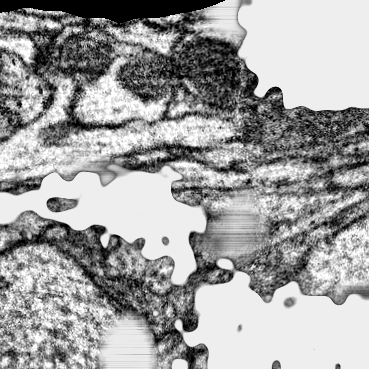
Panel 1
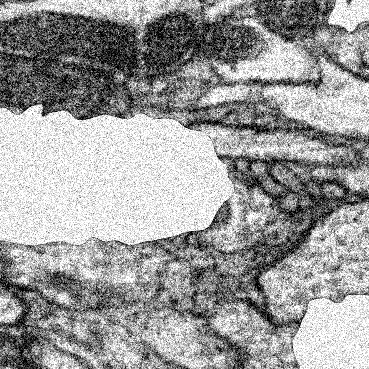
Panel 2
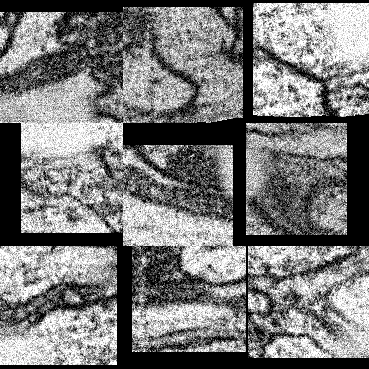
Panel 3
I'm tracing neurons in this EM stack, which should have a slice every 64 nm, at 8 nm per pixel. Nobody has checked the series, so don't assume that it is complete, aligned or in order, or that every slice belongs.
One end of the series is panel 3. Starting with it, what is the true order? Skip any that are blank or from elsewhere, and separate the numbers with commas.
3, 1, 2

